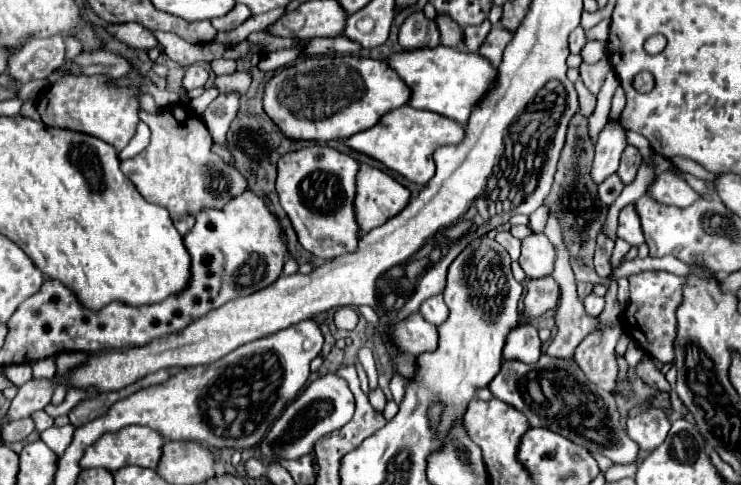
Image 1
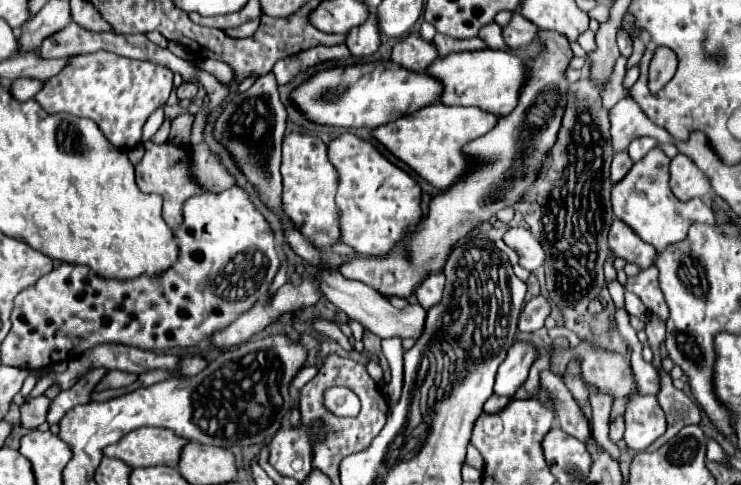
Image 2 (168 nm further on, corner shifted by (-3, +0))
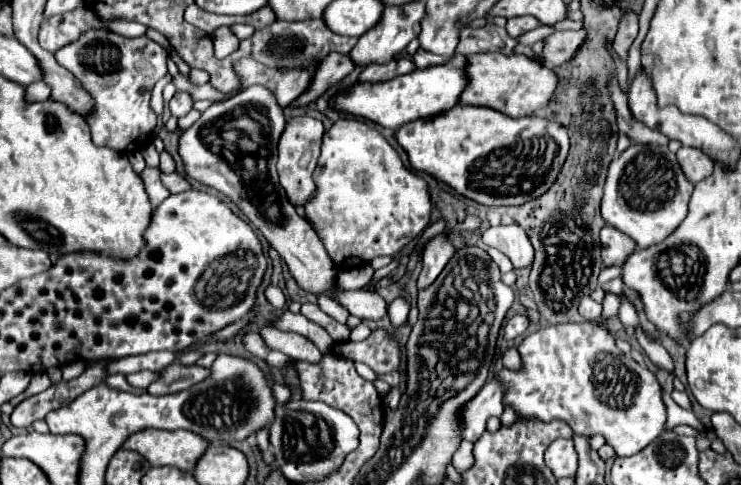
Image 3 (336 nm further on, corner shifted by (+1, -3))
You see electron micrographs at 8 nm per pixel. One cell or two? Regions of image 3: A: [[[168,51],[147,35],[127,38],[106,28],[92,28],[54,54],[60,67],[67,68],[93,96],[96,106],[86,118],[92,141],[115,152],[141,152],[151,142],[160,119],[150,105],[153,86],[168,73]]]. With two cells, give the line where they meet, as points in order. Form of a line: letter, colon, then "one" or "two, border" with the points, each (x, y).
A: one

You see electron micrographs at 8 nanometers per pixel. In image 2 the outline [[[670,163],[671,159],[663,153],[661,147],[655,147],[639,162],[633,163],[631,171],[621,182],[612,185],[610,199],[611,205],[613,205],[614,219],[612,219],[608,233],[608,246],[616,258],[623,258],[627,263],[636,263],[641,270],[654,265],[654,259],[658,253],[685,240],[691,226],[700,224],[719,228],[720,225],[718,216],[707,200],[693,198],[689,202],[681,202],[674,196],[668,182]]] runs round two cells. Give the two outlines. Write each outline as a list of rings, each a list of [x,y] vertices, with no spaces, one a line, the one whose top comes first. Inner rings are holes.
[[[655,147],[639,162],[633,163],[631,171],[621,182],[612,185],[611,205],[614,217],[623,220],[639,237],[662,253],[671,245],[687,238],[691,226],[695,224],[719,228],[718,216],[709,202],[693,198],[689,202],[681,202],[674,196],[669,186],[669,169],[671,159],[663,153],[661,147]]]
[[[614,217],[608,233],[608,246],[616,258],[636,263],[641,270],[654,265],[657,249],[644,242],[626,222]]]

